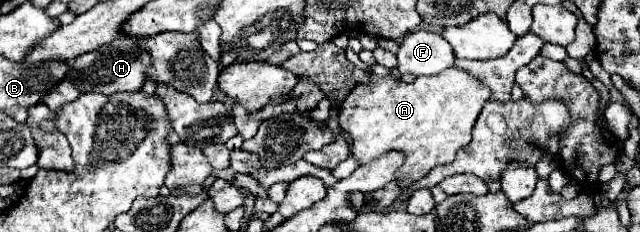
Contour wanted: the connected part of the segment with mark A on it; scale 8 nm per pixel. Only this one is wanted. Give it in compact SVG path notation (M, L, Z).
M457 66L431 78L417 78L411 84L403 84L403 80L393 74L371 74L367 84L357 84L349 92L339 112L339 122L349 130L353 138L351 152L361 164L385 154L385 150L403 150L407 158L397 170L397 180L401 188L407 188L429 174L431 168L455 160L457 150L471 142L473 124L489 98L489 86Z

